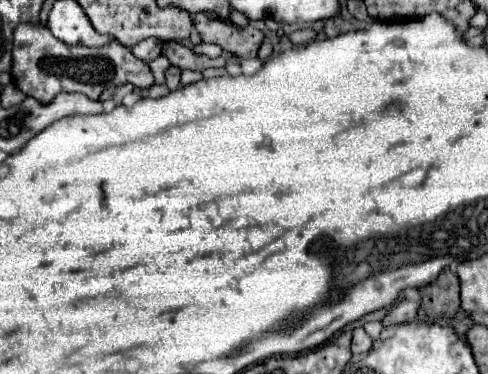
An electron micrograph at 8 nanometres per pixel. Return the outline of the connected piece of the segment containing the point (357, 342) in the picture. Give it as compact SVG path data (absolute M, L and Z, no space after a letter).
M356 328L354 330L354 338L352 338L352 354L358 356L358 354L366 354L372 346L372 338L362 330L362 328Z

